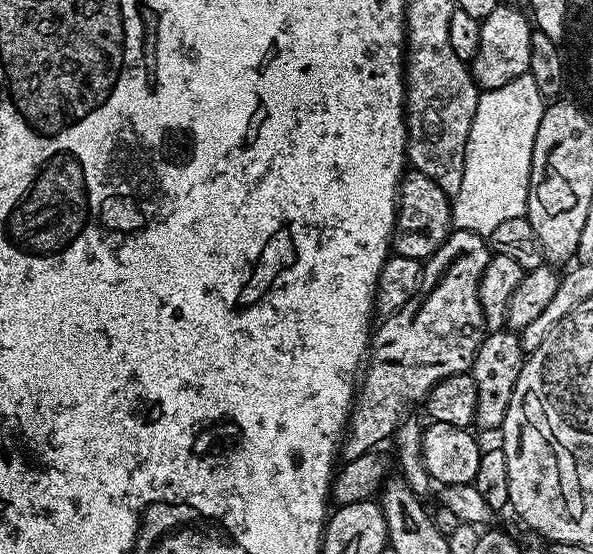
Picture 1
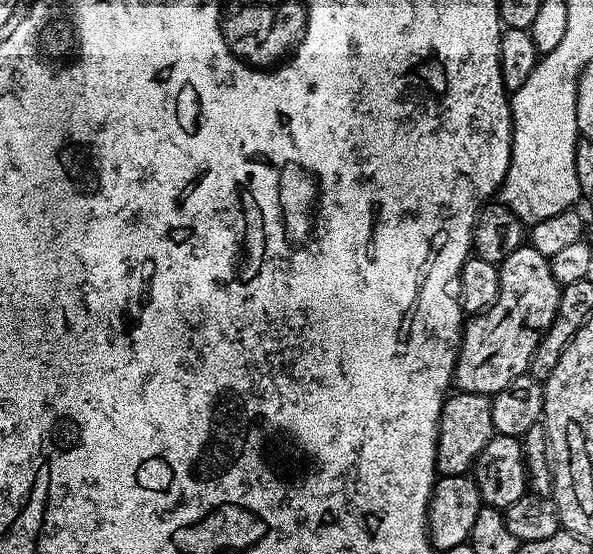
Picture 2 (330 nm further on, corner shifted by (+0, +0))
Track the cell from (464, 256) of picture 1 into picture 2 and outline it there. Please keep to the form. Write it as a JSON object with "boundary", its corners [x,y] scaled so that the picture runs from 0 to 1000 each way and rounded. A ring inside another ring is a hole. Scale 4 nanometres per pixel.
{"boundary":[[[890,437],[867,449],[840,482],[840,538],[828,556],[798,569],[784,583],[766,681],[774,706],[826,717],[853,704],[867,682],[885,677],[895,666],[901,632],[938,572],[948,518],[931,493],[929,468],[907,458],[907,451],[901,451]]]}

